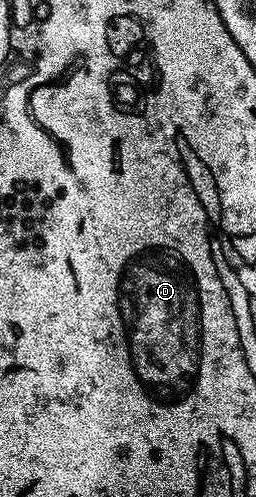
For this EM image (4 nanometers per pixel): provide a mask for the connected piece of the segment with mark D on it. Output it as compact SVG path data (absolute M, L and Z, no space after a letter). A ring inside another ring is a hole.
M140 243L140 247L144 247L144 259L128 271L128 283L124 283L124 315L128 315L130 342L136 355L132 365L157 396L182 397L188 387L200 387L200 371L204 371L204 291L200 291L200 275L188 263L188 255L172 243Z

